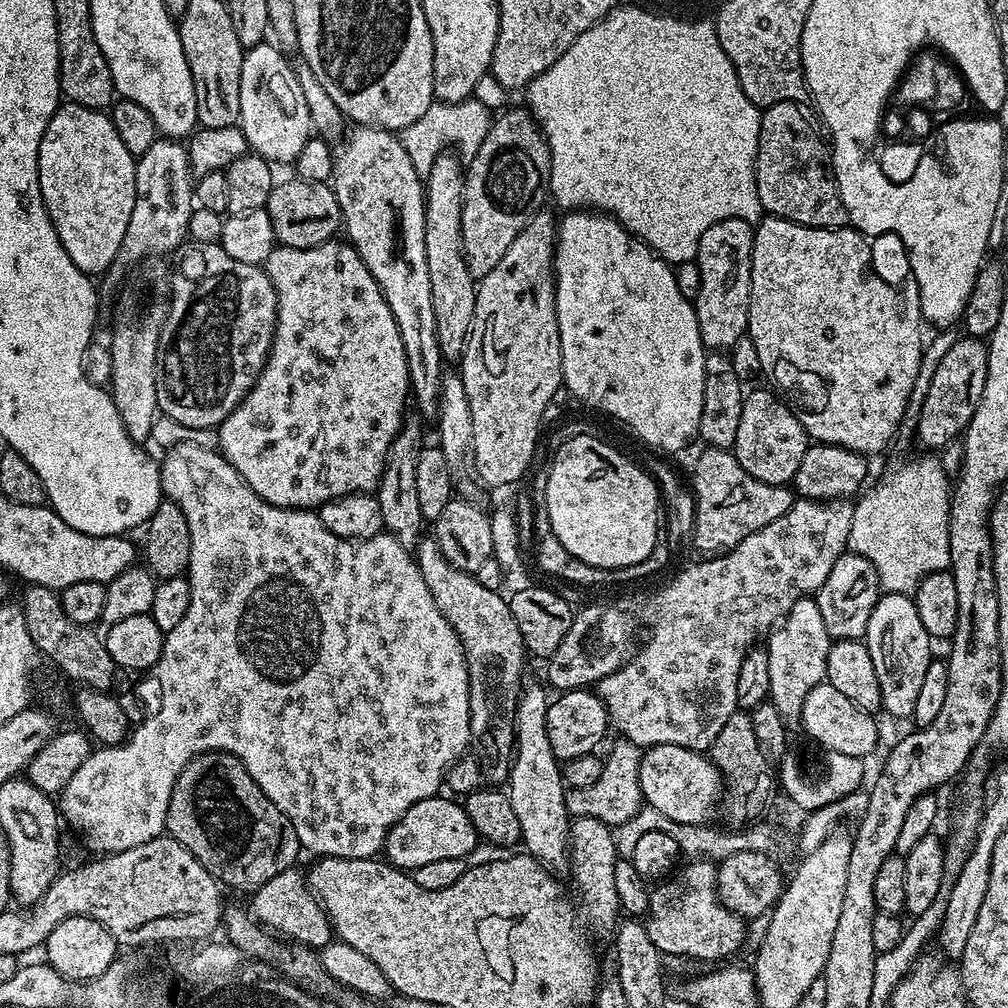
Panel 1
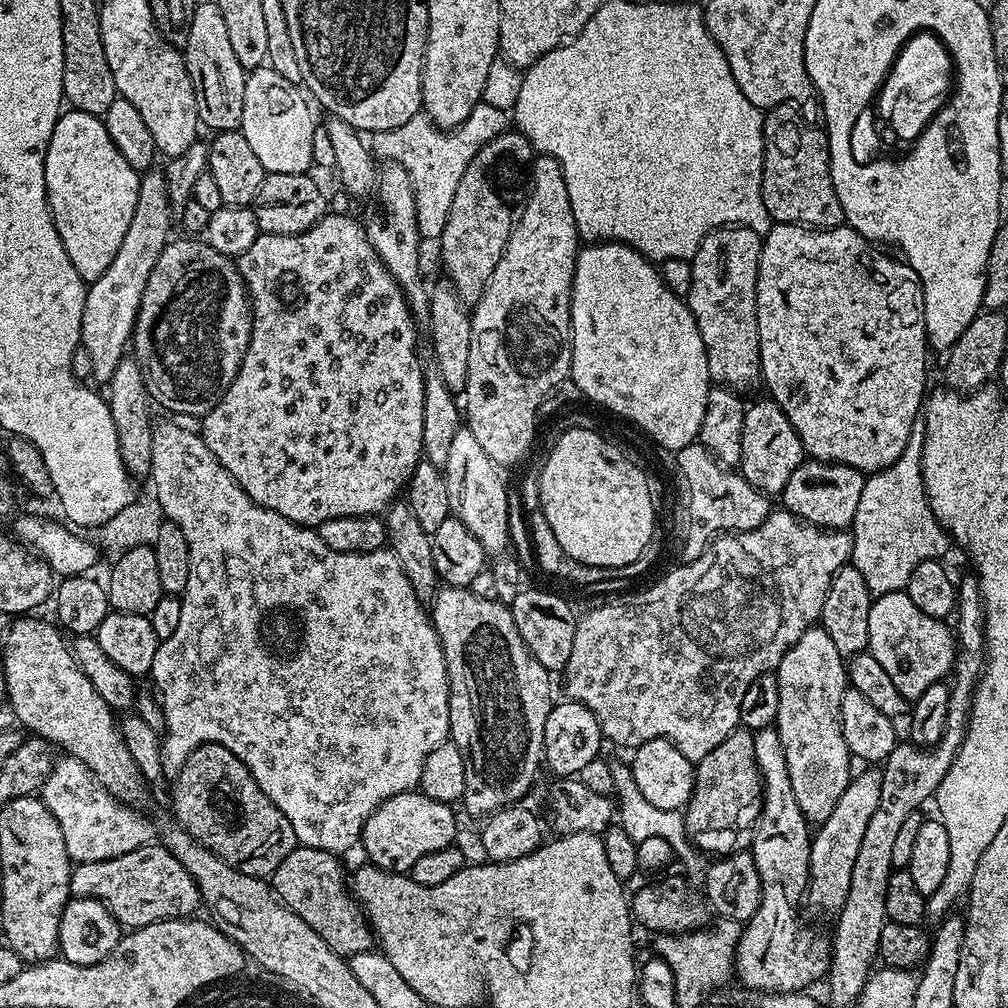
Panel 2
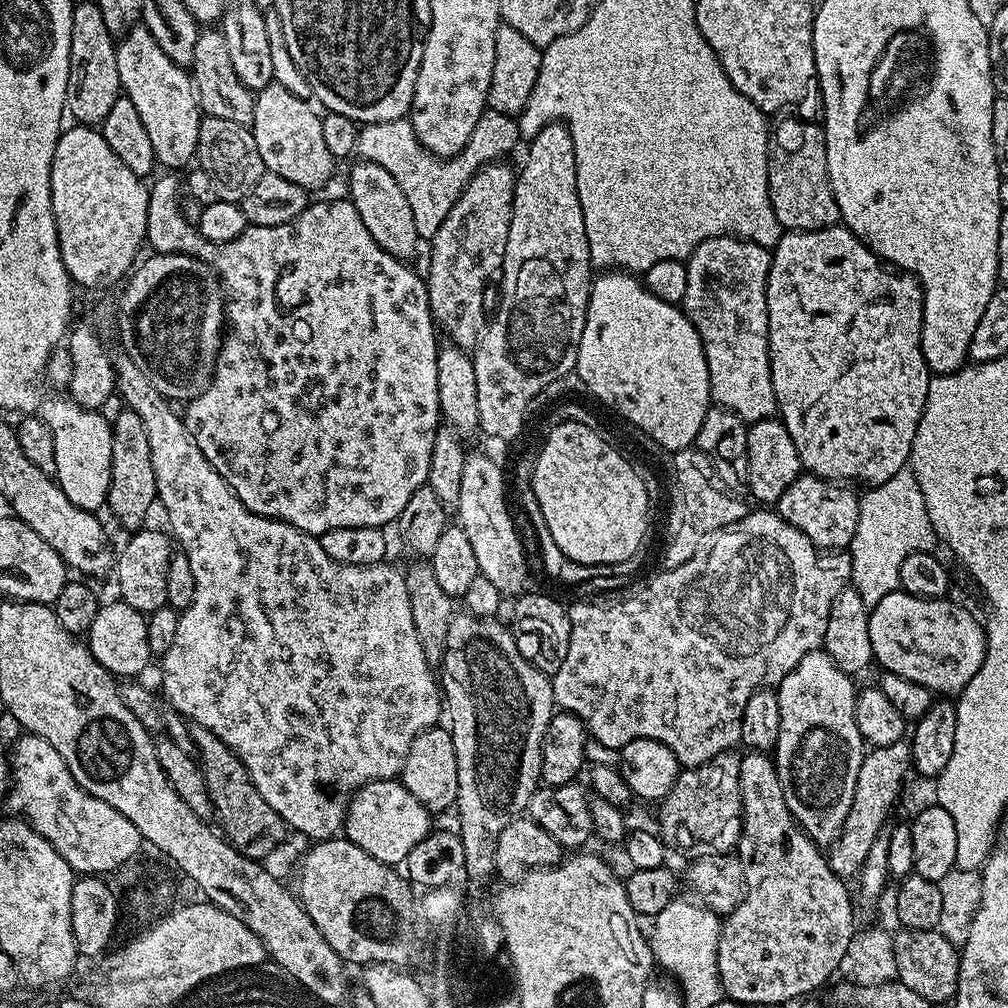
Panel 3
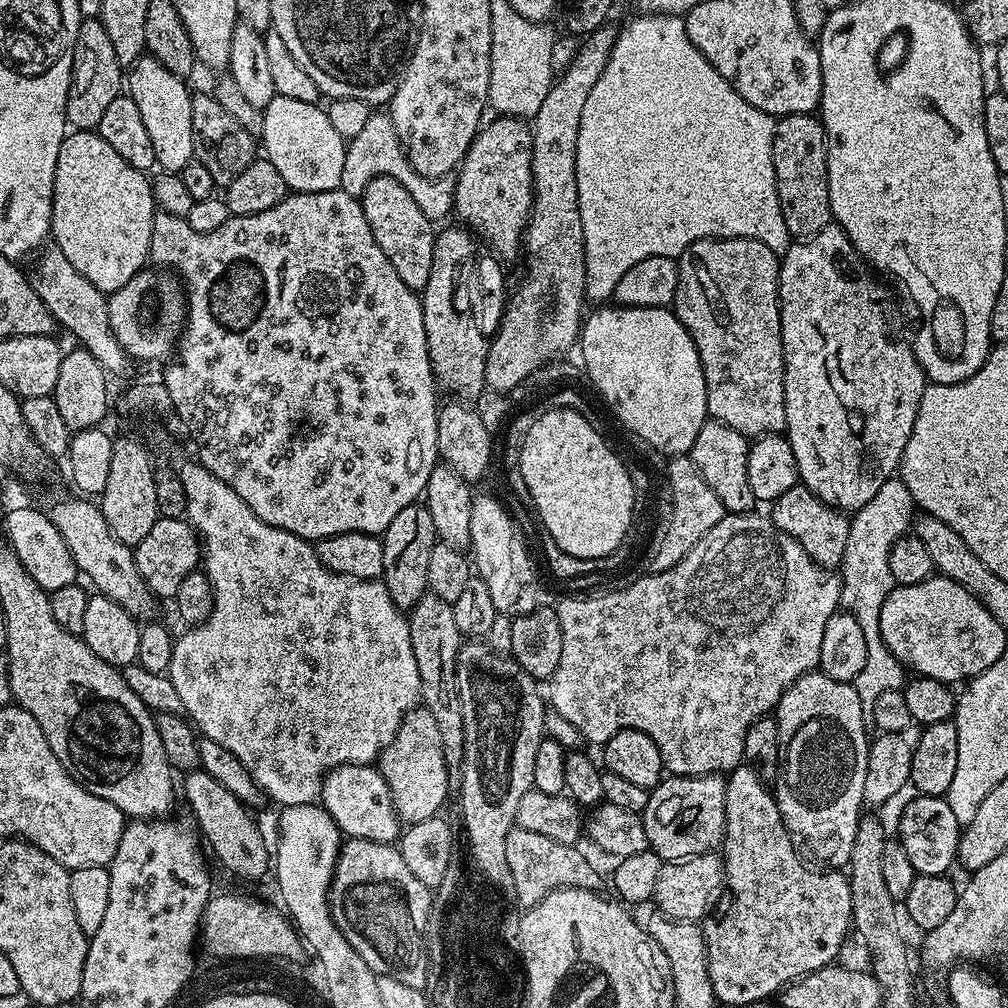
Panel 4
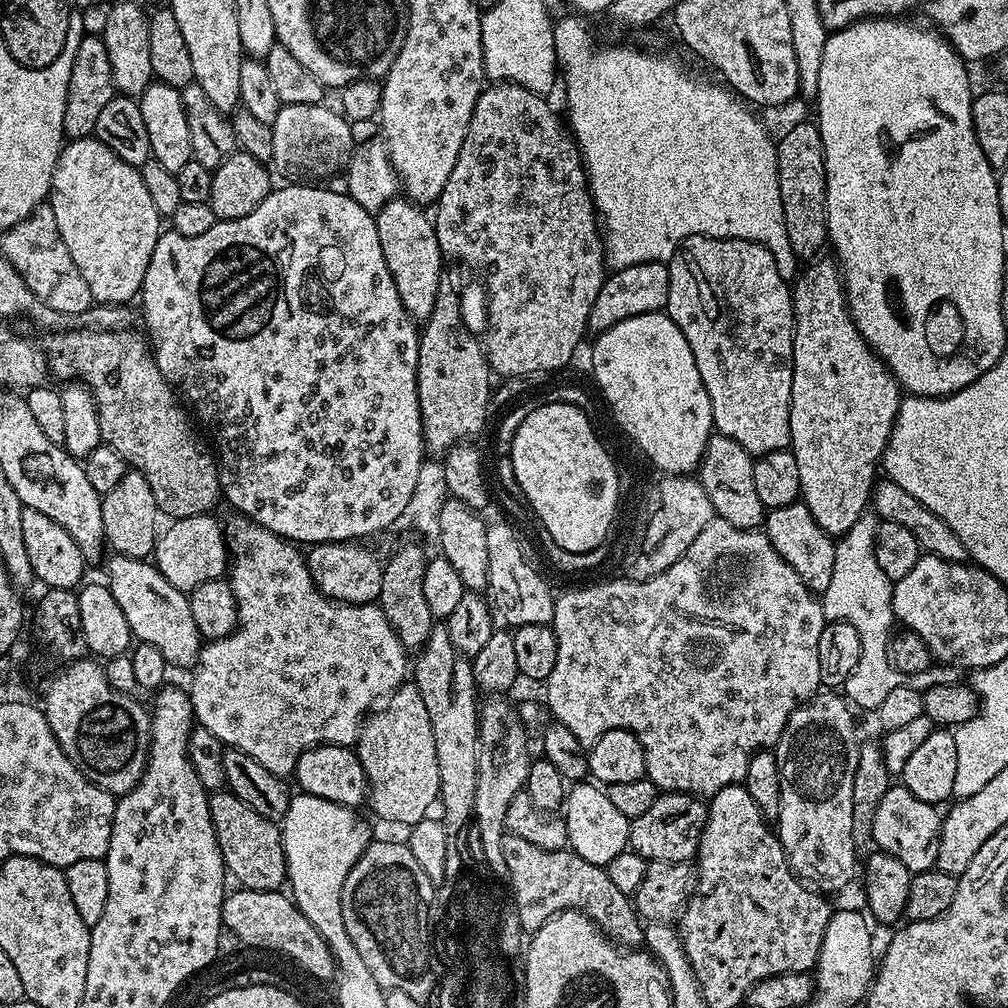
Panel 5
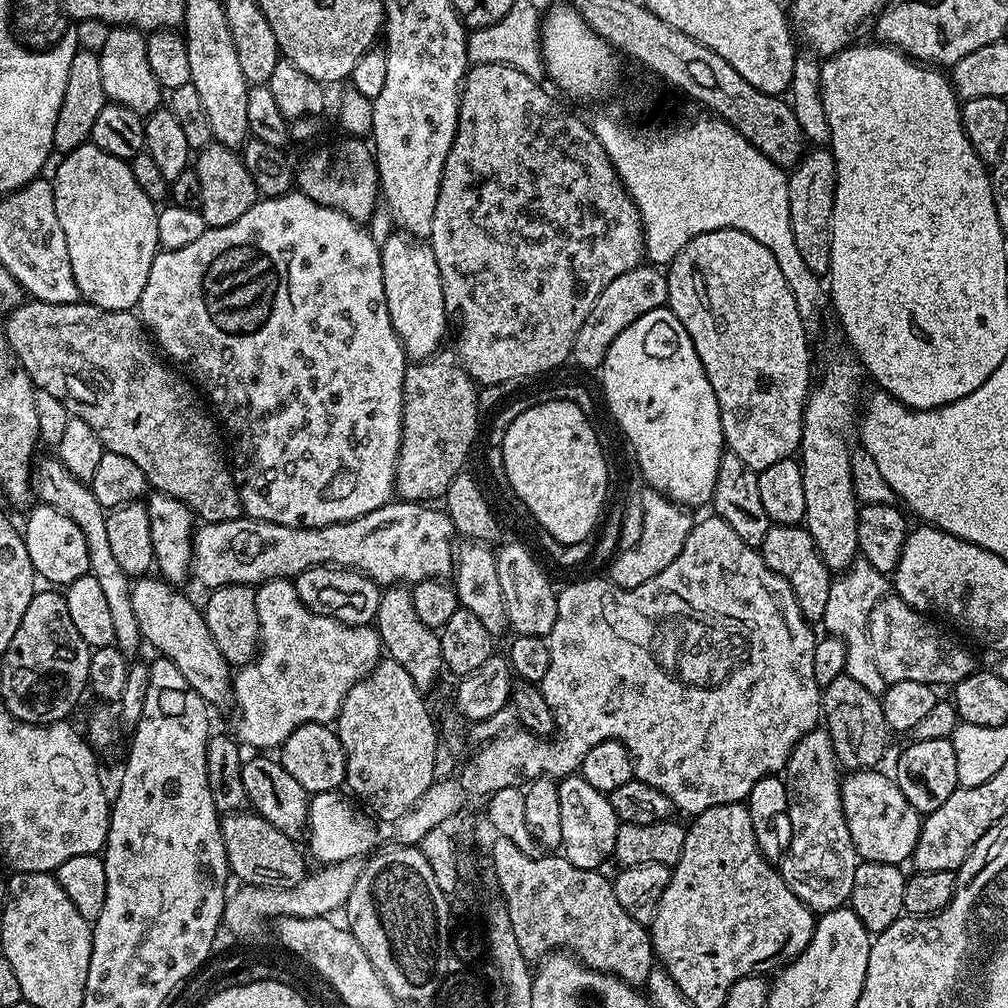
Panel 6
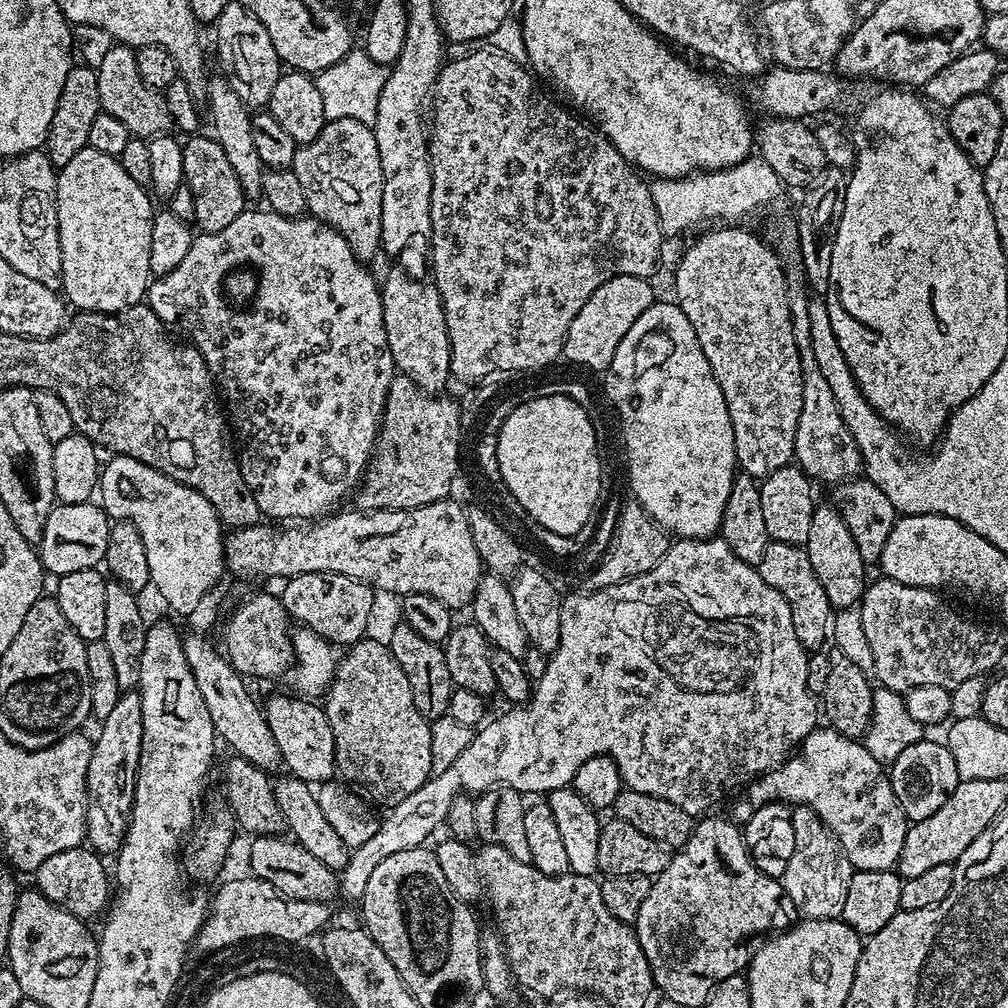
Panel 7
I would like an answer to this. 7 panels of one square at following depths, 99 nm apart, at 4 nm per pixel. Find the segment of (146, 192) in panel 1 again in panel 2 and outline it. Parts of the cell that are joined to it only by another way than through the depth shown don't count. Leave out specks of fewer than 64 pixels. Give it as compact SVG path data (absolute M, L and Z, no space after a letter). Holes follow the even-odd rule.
M149 170L140 177L138 206L134 206L130 230L126 230L126 238L122 238L122 246L118 246L114 262L106 266L106 274L87 285L80 343L90 354L91 379L97 380L97 385L107 385L114 370L118 370L118 362L126 359L132 339L132 328L136 325L138 306L142 302L142 290L146 290L146 282L150 279L150 270L154 270L154 262L158 262L158 254L162 254L169 242L168 231L171 230L172 224L174 228L174 209L168 200L164 173L160 170Z

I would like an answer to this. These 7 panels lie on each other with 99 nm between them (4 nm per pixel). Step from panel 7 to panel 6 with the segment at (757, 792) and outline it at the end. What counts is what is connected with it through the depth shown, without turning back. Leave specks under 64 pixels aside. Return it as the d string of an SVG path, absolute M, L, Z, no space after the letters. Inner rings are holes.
M849 771L843 777L840 797L844 803L846 826L861 861L903 865L911 861L912 852L916 849L922 816L914 810L914 806L910 806L910 802L906 802L906 794L902 794L895 779L880 772Z

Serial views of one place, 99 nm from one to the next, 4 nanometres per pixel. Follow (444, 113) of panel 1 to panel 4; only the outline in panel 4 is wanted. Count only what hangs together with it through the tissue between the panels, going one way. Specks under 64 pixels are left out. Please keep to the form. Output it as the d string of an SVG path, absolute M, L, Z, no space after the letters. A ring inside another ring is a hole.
M369 114L363 130L354 134L352 140L347 141L339 191L359 198L364 195L364 187L376 176L389 176L394 178L394 182L402 182L402 186L406 186L410 198L414 198L415 204L421 208L422 214L426 214L426 218L430 221L439 222L447 212L449 215L453 211L452 203L456 193L455 179L448 176L433 178L418 174L418 170L414 170L414 166L410 166L408 153L394 130L391 115L388 114L384 114L384 116Z

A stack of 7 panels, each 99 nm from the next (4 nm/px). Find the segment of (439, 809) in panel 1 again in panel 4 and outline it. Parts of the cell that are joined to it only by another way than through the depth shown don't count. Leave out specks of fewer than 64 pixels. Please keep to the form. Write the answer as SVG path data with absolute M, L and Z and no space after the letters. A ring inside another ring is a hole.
M343 764L332 769L324 777L319 803L340 827L341 833L353 840L390 844L402 831L402 821L396 814L390 786L386 786L386 778L382 778L379 767L372 764Z

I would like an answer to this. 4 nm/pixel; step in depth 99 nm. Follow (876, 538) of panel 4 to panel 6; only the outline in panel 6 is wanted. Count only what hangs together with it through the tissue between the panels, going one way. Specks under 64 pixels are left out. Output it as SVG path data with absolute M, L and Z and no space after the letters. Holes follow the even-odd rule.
M857 558L853 560L852 565L833 579L826 601L826 614L822 621L823 631L827 635L837 636L846 646L845 673L854 678L863 689L870 690L870 694L876 697L884 695L886 685L882 673L878 670L878 665L874 662L874 650L870 646L868 623L876 603L883 596L889 595L889 592L889 577L883 572L874 570L870 562Z

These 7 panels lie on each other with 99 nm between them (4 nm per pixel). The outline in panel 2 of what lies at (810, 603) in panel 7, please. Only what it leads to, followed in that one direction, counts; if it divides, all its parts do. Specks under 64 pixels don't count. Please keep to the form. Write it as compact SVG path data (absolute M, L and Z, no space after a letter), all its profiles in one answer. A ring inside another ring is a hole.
M805 458L790 474L782 493L783 507L793 516L817 528L851 529L854 514L858 514L858 498L862 498L865 473L845 464L830 464L826 460Z

